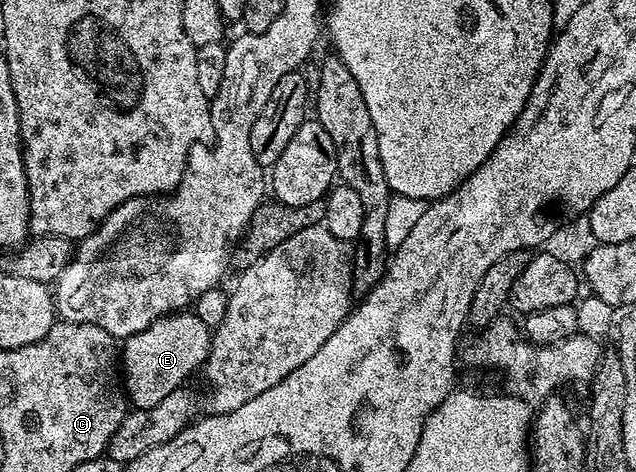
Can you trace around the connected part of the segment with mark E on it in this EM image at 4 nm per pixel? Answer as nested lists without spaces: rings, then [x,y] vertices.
[[[178,311],[160,317],[150,327],[129,336],[121,347],[121,371],[123,374],[123,387],[130,404],[136,409],[155,407],[171,393],[180,388],[185,379],[195,370],[197,372],[204,366],[207,355],[210,353],[210,326],[203,323],[196,313],[192,311]]]

